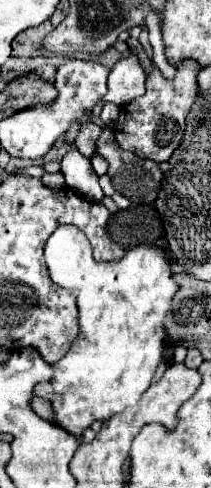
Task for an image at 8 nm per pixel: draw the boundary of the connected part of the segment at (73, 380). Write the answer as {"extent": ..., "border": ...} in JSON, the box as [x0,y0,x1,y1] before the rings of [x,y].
{"extent":[45,225,179,437],"border":[[[61,225],[49,237],[45,245],[45,263],[51,279],[59,287],[71,289],[77,295],[81,331],[69,353],[57,363],[51,381],[51,405],[55,411],[55,423],[71,435],[81,437],[83,429],[87,429],[93,421],[105,421],[121,409],[137,403],[141,393],[145,393],[151,385],[165,351],[167,333],[163,319],[171,309],[173,293],[177,293],[179,285],[171,271],[171,261],[163,249],[155,245],[137,245],[117,261],[95,261],[89,240],[75,225]]]}

